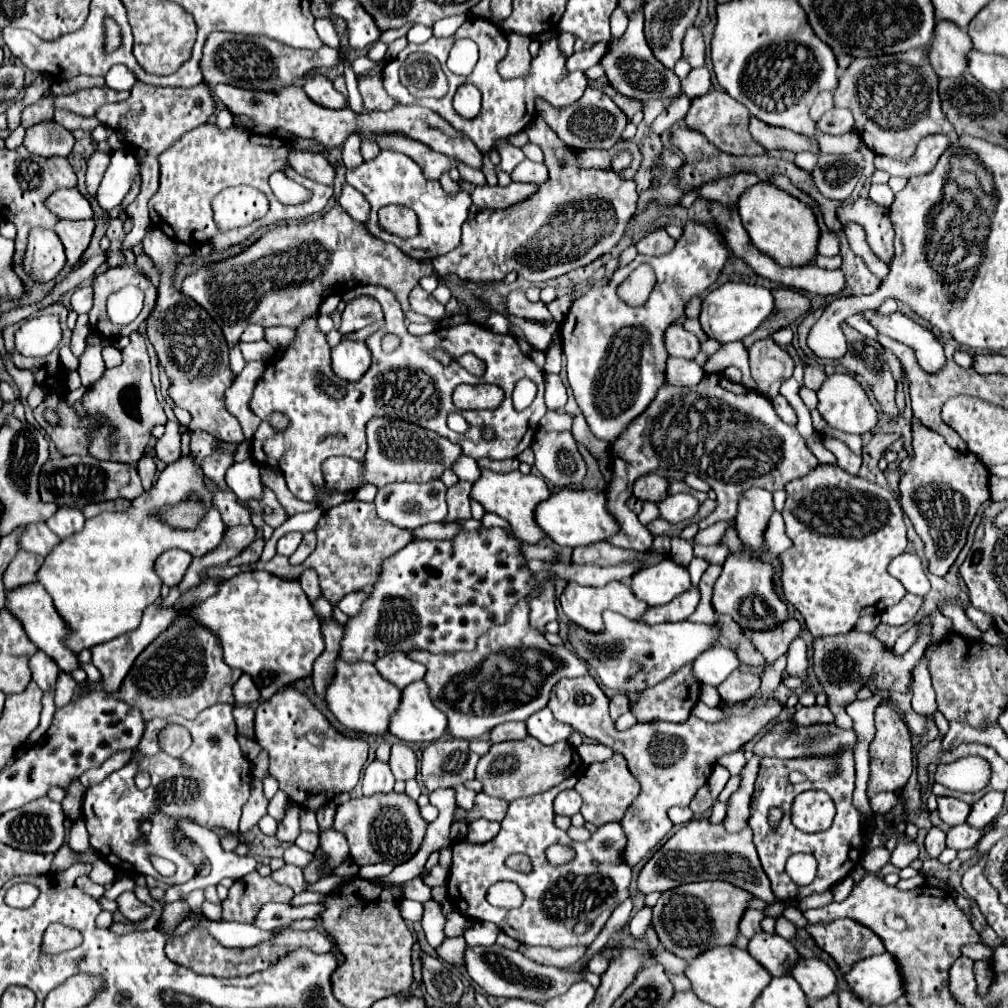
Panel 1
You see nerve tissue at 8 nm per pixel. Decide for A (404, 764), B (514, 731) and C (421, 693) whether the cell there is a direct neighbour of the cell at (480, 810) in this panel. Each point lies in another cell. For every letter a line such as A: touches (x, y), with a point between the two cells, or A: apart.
A: apart
B: apart
C: apart

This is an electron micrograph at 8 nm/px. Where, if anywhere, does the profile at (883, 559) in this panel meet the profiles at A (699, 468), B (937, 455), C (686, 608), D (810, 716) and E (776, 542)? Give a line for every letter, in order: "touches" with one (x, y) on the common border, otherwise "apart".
A: touches (801, 477)
B: touches (901, 508)
C: apart
D: apart
E: touches (786, 535)

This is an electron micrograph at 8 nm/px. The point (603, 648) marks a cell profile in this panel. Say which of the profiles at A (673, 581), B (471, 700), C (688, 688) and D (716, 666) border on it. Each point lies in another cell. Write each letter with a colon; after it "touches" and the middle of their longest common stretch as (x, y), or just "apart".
A: apart
B: touches (580, 657)
C: touches (663, 679)
D: touches (703, 652)

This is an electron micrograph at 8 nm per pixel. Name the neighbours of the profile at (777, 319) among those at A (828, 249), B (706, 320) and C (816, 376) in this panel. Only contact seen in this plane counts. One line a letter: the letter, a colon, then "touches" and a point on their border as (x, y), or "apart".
A: apart
B: touches (767, 317)
C: apart

